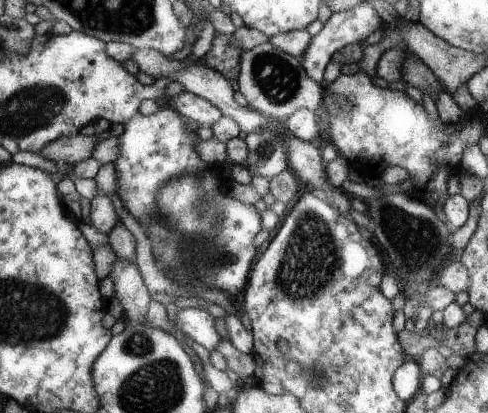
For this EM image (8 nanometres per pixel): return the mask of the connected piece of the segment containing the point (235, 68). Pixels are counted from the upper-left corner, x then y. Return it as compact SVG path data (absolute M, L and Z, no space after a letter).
M216 32L211 49L200 62L217 73L222 73L230 82L236 81L238 75L241 75L241 50L238 48L238 41L232 35Z

